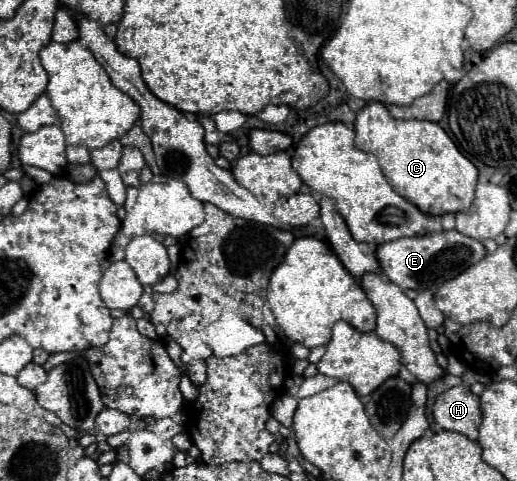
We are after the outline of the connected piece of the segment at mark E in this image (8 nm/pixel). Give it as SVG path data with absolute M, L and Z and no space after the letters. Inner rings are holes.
M439 231L423 237L401 237L395 241L381 243L375 249L379 271L395 285L403 289L431 289L437 291L439 285L457 277L467 267L475 265L485 255L483 245L477 239L465 237L459 231Z

